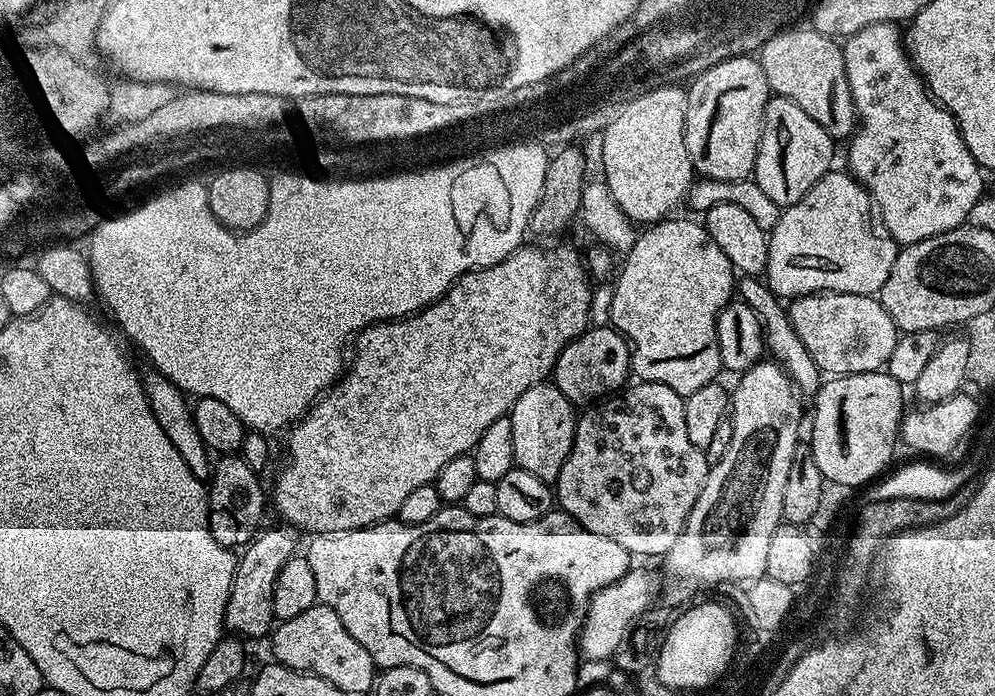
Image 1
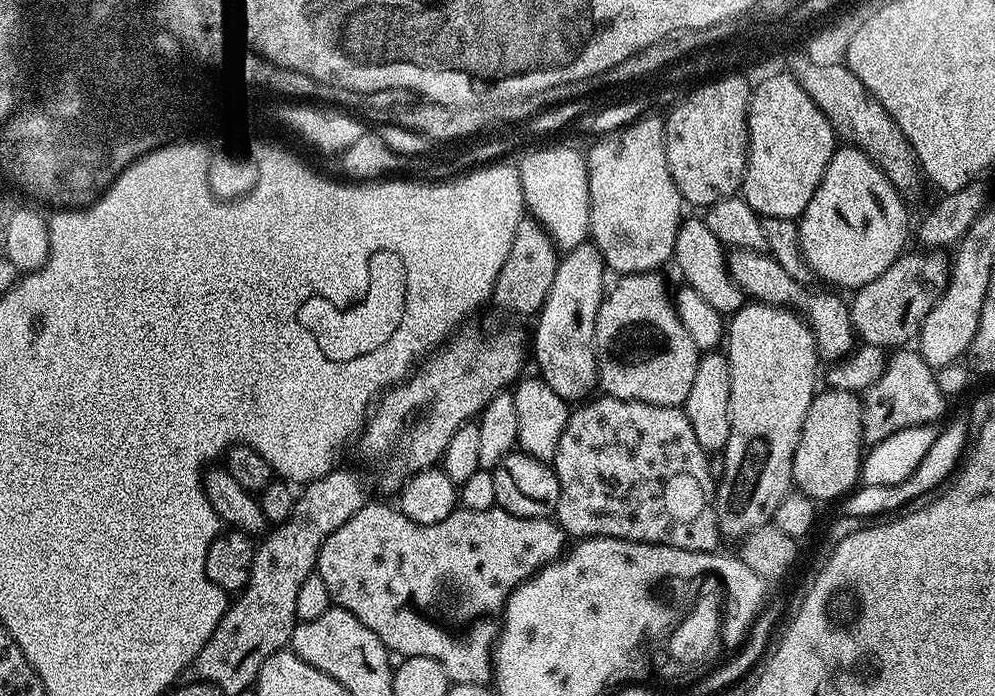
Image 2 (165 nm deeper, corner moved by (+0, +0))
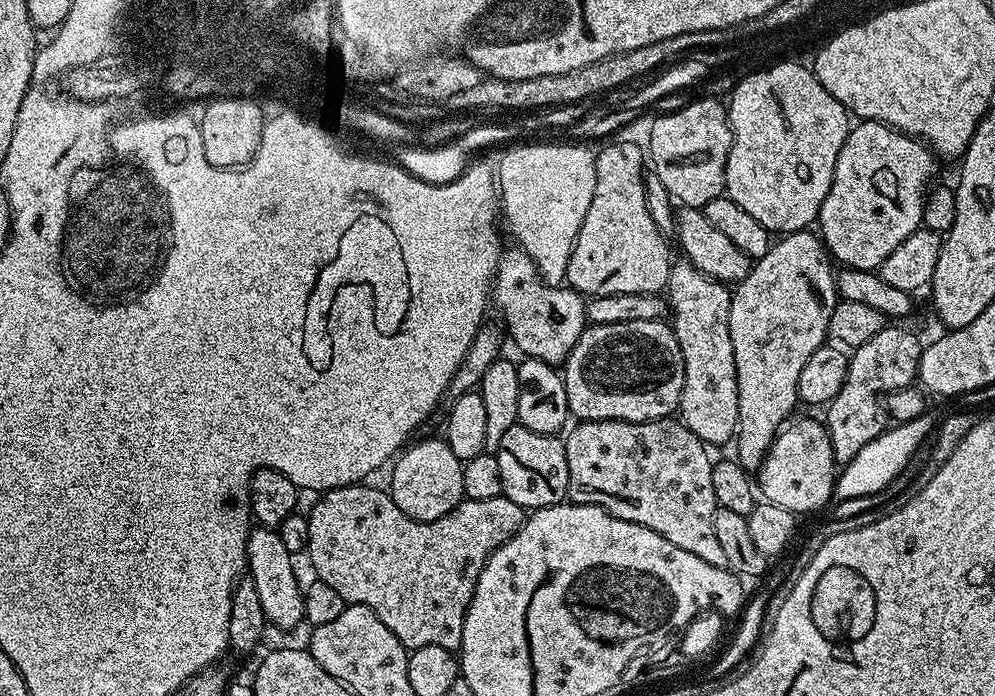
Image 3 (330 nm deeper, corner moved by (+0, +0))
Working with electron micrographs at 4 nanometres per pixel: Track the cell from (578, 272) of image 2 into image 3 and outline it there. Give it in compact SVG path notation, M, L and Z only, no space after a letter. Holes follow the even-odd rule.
M513 250L513 252L505 251L501 255L500 265L496 268L496 275L490 289L490 300L495 307L497 304L498 307L504 308L505 325L503 324L503 327L506 332L506 327L508 327L508 332L512 335L512 340L516 343L517 350L524 352L520 354L553 366L563 365L564 361L568 359L570 350L574 350L578 338L584 333L586 327L585 297L570 287L553 286L544 283L540 279L534 262L526 253L519 250Z

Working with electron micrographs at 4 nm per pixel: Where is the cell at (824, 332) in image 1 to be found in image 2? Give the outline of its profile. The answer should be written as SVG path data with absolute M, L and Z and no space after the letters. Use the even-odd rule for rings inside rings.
M732 250L727 253L727 259L728 259L728 273L730 274L730 278L734 278L734 282L738 285L738 287L743 290L745 297L751 298L753 301L762 303L762 304L777 304L780 308L790 308L795 310L799 315L803 316L806 323L808 323L808 329L814 334L814 338L816 339L816 350L817 353L821 357L825 356L825 361L828 362L835 362L838 360L844 359L845 356L848 355L849 352L853 351L854 343L852 344L852 340L854 341L854 333L852 330L852 319L848 317L848 310L849 305L847 303L844 304L842 301L839 300L838 297L834 296L832 293L833 291L830 290L824 290L828 292L811 292L813 289L809 287L809 285L806 284L800 284L795 280L794 278L790 278L790 274L786 274L786 270L782 270L782 266L778 266L778 262L774 262L774 258L770 254L765 254L764 252L741 252L739 250Z

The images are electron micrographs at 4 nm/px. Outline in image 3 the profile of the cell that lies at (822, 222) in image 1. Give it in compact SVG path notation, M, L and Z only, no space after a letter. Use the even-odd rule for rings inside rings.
M860 120L853 123L848 129L846 142L842 142L842 150L838 150L838 162L834 166L834 178L830 182L830 194L826 194L826 202L822 202L818 217L818 235L823 240L829 257L837 265L845 268L857 268L867 272L879 269L880 264L886 262L886 258L890 258L890 254L894 254L894 250L898 250L898 246L902 246L902 242L906 242L906 238L910 238L910 234L914 234L917 228L921 227L924 218L924 202L930 191L930 185L933 183L931 180L932 175L936 172L936 163L938 160L932 149L924 141L917 140L914 136L908 136L897 128L891 128L888 124L879 124L876 120Z

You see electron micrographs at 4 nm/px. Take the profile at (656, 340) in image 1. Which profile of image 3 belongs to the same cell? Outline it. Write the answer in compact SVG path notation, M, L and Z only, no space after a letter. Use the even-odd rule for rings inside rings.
M664 320L592 324L570 350L562 375L568 410L577 421L663 420L680 407L684 359L671 323Z

